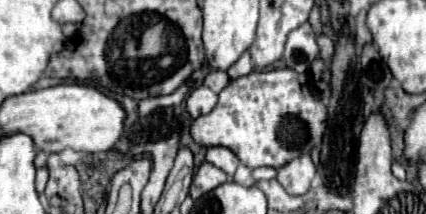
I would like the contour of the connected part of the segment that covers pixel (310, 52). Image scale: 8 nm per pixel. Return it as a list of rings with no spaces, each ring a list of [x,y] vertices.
[[[303,23],[299,29],[291,31],[285,43],[283,61],[289,69],[297,73],[307,73],[309,65],[319,57],[319,45],[309,23]]]

